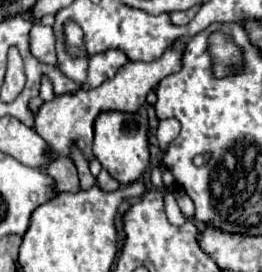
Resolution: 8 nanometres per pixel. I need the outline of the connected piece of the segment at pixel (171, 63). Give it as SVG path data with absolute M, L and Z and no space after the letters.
M184 39L176 41L172 49L166 49L160 59L152 63L142 63L142 61L130 61L126 63L116 77L104 81L96 89L78 89L76 93L66 93L66 95L56 95L56 99L42 103L34 117L34 127L44 141L48 141L48 149L56 153L56 161L52 165L44 167L44 173L48 173L56 181L56 189L60 191L70 191L78 193L80 191L80 181L78 181L78 171L74 161L70 159L70 151L76 145L88 161L92 161L92 139L94 139L94 121L102 111L122 111L122 113L136 113L144 103L146 95L168 75L176 73L180 69L180 57L184 57Z

